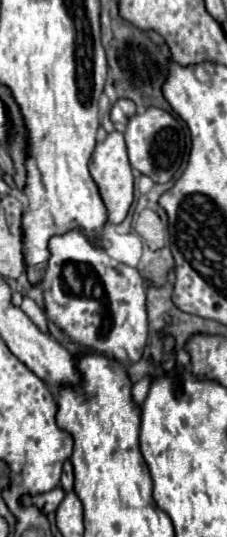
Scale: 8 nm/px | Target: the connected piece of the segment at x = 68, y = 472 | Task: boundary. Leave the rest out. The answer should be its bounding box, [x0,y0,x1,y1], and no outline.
[60,461,74,493]

